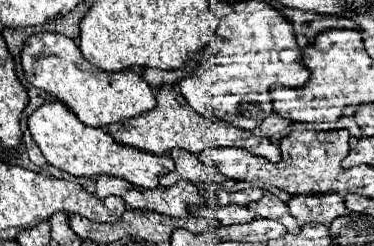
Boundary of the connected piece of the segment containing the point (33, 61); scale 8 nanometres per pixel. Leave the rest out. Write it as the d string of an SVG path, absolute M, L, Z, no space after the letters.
M42 31L38 35L32 35L22 49L22 67L24 67L24 75L26 75L28 83L32 83L34 87L52 95L54 99L62 101L88 127L108 127L110 123L118 123L118 121L138 117L140 113L146 113L146 111L154 109L154 105L156 105L156 97L154 97L152 87L138 73L134 73L132 69L118 71L118 73L106 73L106 71L96 69L94 65L90 65L84 59L82 51L74 43L74 39L60 35L60 33Z

